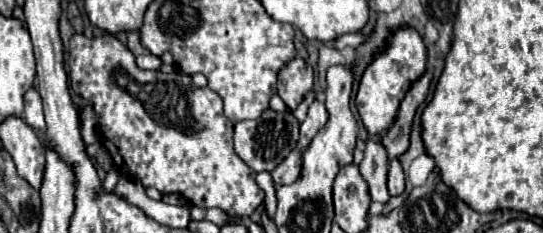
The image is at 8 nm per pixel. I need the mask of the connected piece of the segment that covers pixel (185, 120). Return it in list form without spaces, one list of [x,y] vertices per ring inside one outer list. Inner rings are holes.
[[[73,35],[71,43],[69,43],[69,79],[71,79],[71,89],[77,95],[81,95],[83,99],[89,99],[93,103],[93,109],[95,109],[95,115],[97,115],[97,121],[99,121],[99,129],[101,129],[101,135],[103,135],[103,145],[111,153],[113,163],[117,165],[119,173],[123,173],[127,177],[135,177],[145,187],[155,187],[161,193],[181,193],[195,207],[203,207],[203,209],[205,207],[217,207],[217,209],[223,209],[231,217],[233,215],[235,217],[249,217],[263,203],[263,191],[255,183],[255,173],[251,169],[247,169],[247,165],[233,151],[233,123],[223,115],[223,101],[209,87],[203,87],[203,89],[195,87],[191,77],[185,75],[185,73],[179,73],[179,71],[175,71],[171,75],[163,75],[159,71],[143,71],[143,69],[139,69],[135,65],[133,53],[113,35],[103,35],[103,37],[93,37],[93,39],[87,39],[85,35]]]

